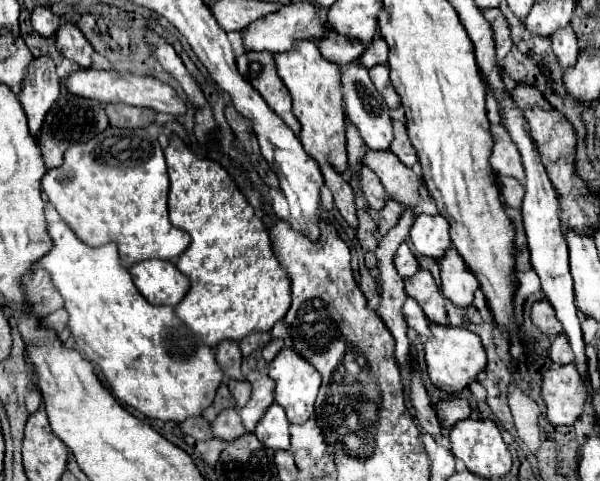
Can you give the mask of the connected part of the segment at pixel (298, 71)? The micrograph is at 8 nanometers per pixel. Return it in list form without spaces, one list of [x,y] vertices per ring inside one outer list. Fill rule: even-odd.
[[[296,41],[294,47],[286,53],[274,53],[276,69],[284,85],[288,87],[292,99],[294,99],[294,115],[302,125],[300,141],[304,145],[304,151],[308,155],[322,155],[319,165],[324,175],[325,185],[331,190],[334,196],[334,205],[346,219],[350,227],[358,225],[356,219],[356,207],[354,197],[337,195],[339,191],[354,191],[350,183],[340,175],[348,169],[348,153],[346,149],[346,121],[342,111],[342,89],[340,89],[340,67],[336,63],[326,61],[320,55],[320,49],[314,41]],[[332,165],[332,167],[330,167]],[[336,169],[336,171],[334,171]]]

